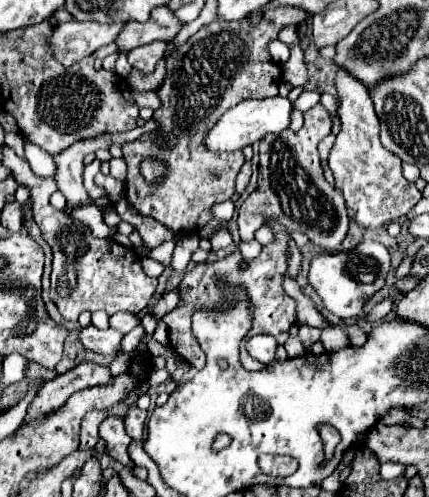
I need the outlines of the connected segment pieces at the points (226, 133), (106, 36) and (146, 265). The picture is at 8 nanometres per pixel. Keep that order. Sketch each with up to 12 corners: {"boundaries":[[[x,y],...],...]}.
{"boundaries":[[[282,96],[244,100],[204,138],[210,150],[242,150],[280,134],[292,118]],[[124,22],[56,26],[54,56],[70,66],[116,40]],[[142,258],[142,268],[148,276],[158,278],[164,264],[152,258]]]}

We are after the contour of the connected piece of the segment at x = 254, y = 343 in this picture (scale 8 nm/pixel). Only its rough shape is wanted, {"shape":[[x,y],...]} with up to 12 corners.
{"shape":[[252,336],[248,354],[262,364],[274,360],[278,342],[272,336]]}

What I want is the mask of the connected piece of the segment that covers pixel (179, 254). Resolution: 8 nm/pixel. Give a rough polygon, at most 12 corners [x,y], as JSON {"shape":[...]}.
{"shape":[[186,234],[172,252],[172,268],[186,270],[198,234]]}

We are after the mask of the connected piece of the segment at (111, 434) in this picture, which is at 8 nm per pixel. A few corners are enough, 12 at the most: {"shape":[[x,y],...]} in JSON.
{"shape":[[120,418],[100,424],[100,438],[108,454],[130,472],[134,462],[128,454],[130,438]]}

